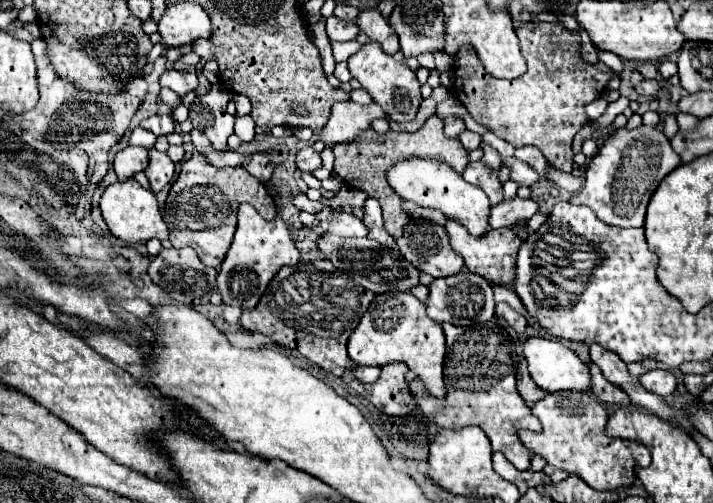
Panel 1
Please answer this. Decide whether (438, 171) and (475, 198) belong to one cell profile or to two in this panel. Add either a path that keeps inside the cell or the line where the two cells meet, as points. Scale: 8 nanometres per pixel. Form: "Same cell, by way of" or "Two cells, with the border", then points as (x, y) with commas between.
Same cell, by way of (457, 186)

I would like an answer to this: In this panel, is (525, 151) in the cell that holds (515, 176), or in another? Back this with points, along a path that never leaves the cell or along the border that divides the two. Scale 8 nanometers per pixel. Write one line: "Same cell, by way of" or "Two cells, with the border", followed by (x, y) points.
Two cells, with the border (514, 156), (517, 159), (523, 160), (524, 162), (531, 164), (532, 168), (535, 168), (540, 173), (540, 176), (542, 178)

